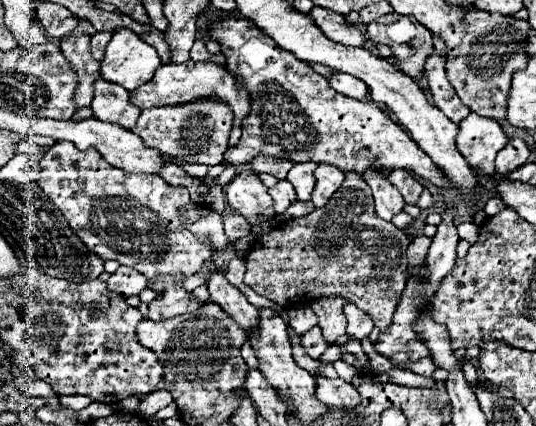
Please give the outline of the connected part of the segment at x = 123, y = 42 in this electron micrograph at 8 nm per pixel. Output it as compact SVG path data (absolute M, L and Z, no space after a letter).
M121 27L113 31L113 39L107 43L105 59L101 61L101 77L123 85L127 91L147 83L161 59L149 43L145 43L133 31Z

